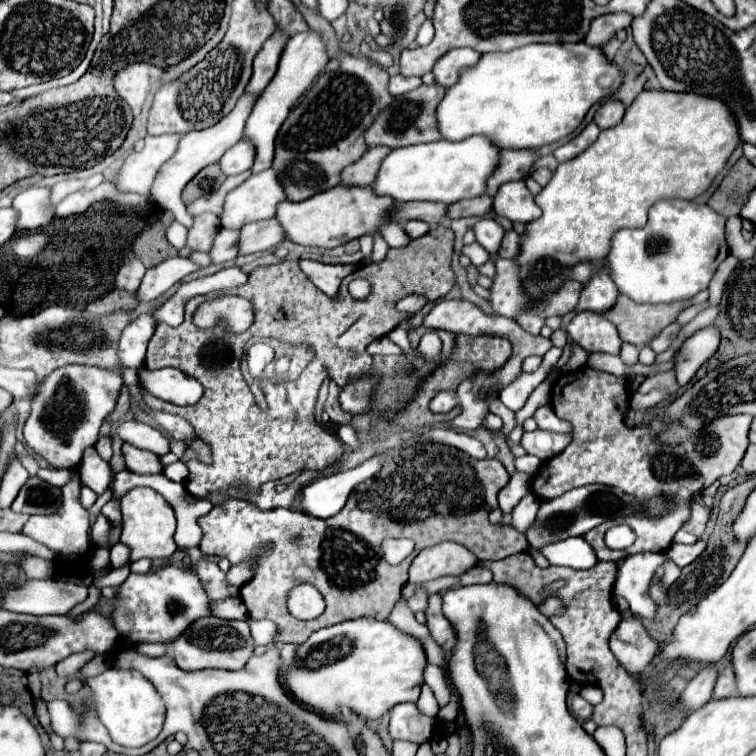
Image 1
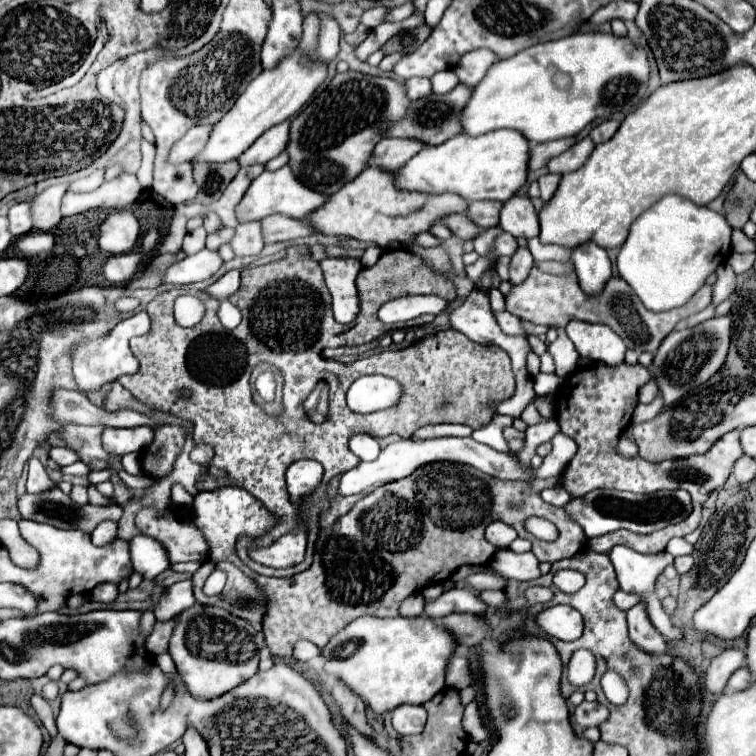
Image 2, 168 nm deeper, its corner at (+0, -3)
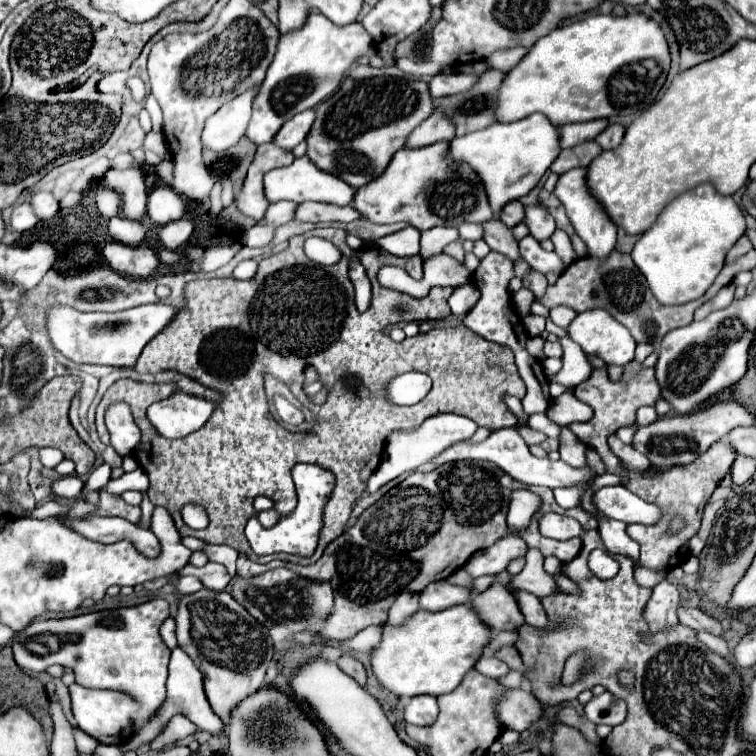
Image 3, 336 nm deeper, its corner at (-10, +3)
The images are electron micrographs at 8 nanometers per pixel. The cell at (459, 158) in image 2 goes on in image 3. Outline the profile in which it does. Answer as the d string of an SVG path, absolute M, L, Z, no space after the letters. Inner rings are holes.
M531 114L517 122L497 122L491 128L467 134L463 138L453 138L449 156L455 162L471 164L471 168L475 168L481 174L485 188L497 190L491 192L489 204L493 210L493 218L499 220L499 212L503 210L503 206L511 200L519 200L531 188L535 188L535 184L547 172L549 164L553 164L553 160L559 156L559 152L559 128L553 126L547 120L547 116Z

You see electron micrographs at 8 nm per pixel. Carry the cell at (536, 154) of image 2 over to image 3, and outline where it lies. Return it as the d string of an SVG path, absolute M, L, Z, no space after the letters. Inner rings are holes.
M591 120L583 124L565 124L561 128L561 148L573 148L575 144L595 140L609 126L609 120Z

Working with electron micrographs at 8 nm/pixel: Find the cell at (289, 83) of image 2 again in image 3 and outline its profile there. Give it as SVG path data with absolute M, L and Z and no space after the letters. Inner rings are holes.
M321 12L307 16L305 24L297 30L281 34L277 54L261 84L259 96L253 104L253 116L247 128L247 138L255 144L271 142L283 122L291 116L315 108L335 94L345 72L361 56L373 56L373 40L359 22L337 26Z

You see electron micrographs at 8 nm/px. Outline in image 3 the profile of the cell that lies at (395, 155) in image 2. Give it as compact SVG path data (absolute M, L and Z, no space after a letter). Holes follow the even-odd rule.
M435 110L421 126L417 126L409 140L407 146L411 148L421 148L435 144L439 140L453 140L455 138L455 122L451 116L447 116L443 110Z

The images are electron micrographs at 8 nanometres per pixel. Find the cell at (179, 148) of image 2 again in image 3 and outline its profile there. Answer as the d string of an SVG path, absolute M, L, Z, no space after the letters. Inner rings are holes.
M259 84L243 92L241 96L235 96L227 104L223 104L205 124L203 130L203 146L221 152L231 146L235 146L247 130L249 118L251 118L251 106L257 96Z

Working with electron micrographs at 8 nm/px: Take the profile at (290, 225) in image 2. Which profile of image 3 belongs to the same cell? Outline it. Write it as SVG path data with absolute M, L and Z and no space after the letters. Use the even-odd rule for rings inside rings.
M303 202L297 208L297 222L353 222L361 214L353 206L337 206L325 202Z

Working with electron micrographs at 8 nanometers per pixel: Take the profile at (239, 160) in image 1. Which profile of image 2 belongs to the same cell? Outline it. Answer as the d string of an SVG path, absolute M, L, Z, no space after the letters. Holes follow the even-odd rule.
M289 120L281 122L273 128L269 128L265 134L261 134L239 158L239 166L253 166L253 164L265 164L277 154L285 150L285 142L289 140Z

